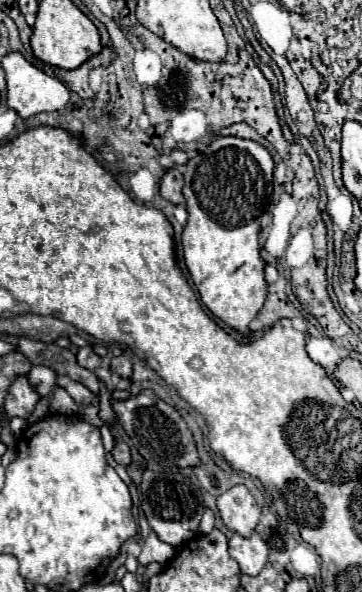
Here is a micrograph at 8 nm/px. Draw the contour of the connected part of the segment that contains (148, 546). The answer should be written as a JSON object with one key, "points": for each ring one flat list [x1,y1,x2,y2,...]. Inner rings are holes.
{"points":[[151,532,147,536,147,540,143,542,143,548,141,548,141,554,139,554,139,564,143,564,143,566,147,566,151,562,165,564,165,562,169,562,175,556,175,552,177,552,177,548,161,542,157,538,157,534]]}

